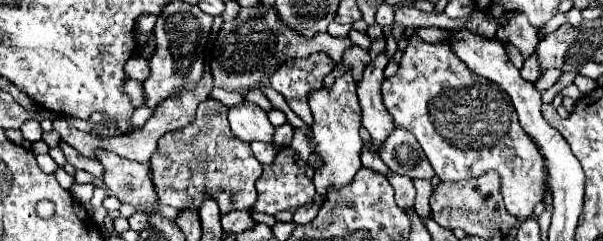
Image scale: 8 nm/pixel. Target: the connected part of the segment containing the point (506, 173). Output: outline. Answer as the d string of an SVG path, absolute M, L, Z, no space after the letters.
M413 35L405 47L397 73L383 81L381 93L385 95L385 109L393 117L395 127L401 127L415 135L439 181L477 179L487 171L497 171L507 211L519 221L525 221L533 215L533 207L545 197L547 173L541 153L521 129L517 113L505 91L501 91L495 83L473 75L467 65L453 53L449 41L429 45L419 35Z

